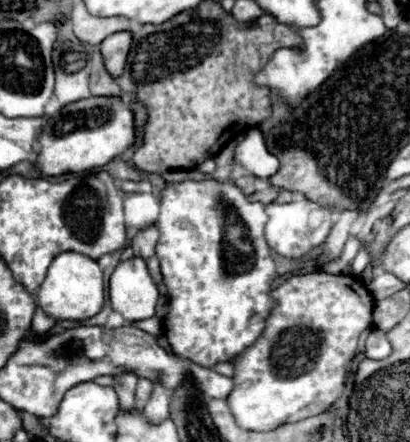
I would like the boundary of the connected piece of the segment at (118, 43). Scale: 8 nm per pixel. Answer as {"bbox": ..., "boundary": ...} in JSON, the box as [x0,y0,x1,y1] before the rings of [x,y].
{"bbox":[99,31,131,77],"boundary":[[[127,31],[113,33],[99,45],[99,51],[105,61],[105,69],[111,77],[119,77],[123,73],[129,47],[131,47],[131,33]]]}

